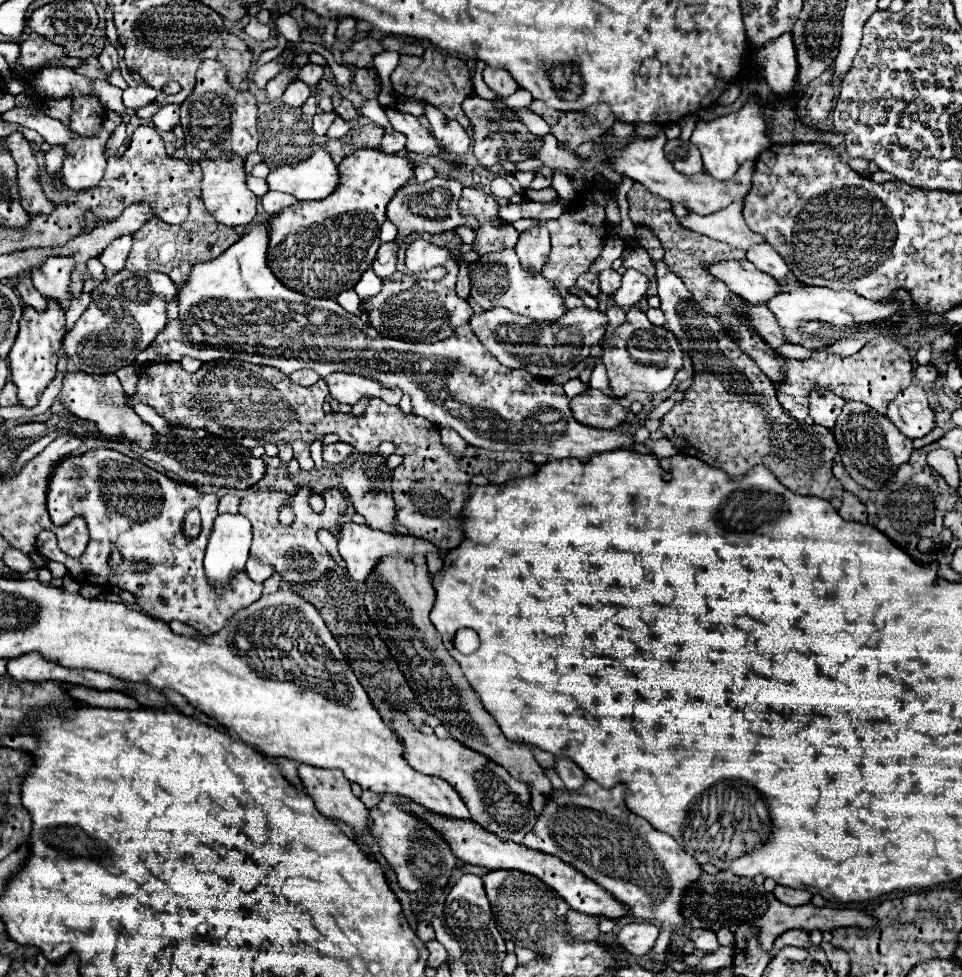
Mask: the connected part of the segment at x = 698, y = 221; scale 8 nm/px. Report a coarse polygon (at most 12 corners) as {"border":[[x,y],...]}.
{"border":[[743,204],[709,216],[689,214],[681,226],[725,242],[753,248],[765,242],[747,228]]}

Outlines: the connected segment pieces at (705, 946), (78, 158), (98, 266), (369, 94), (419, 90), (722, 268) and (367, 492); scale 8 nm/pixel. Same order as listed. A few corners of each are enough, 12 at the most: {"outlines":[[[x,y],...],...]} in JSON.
{"outlines":[[[695,928],[691,940],[703,952],[715,952],[719,940],[713,930]],[[109,132],[75,136],[61,168],[65,186],[83,192],[99,184]],[[99,258],[89,260],[85,276],[105,280],[105,266]],[[375,68],[353,72],[357,92],[365,100],[379,96]],[[427,50],[401,56],[391,74],[399,98],[437,106],[464,128],[471,94],[465,62]],[[749,260],[707,268],[749,304],[767,304],[783,292],[773,276]],[[355,462],[343,490],[367,526],[395,532],[391,478]]]}

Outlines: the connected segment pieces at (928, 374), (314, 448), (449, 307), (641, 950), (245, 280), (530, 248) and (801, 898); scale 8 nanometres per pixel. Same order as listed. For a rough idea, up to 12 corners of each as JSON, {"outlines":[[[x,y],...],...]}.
{"outlines":[[[933,364],[918,365],[915,376],[924,384],[935,382],[939,376]],[[320,436],[311,443],[311,457],[315,467],[324,466],[322,457],[322,442]],[[395,272],[361,302],[387,338],[439,342],[473,310],[455,274]],[[649,922],[627,924],[619,944],[633,956],[645,956],[659,928]],[[253,224],[215,260],[193,266],[179,288],[181,320],[223,304],[299,302],[307,298],[267,266],[267,224]],[[545,226],[521,232],[515,246],[521,264],[539,274],[551,250]],[[775,886],[777,900],[789,906],[807,904],[807,890]]]}

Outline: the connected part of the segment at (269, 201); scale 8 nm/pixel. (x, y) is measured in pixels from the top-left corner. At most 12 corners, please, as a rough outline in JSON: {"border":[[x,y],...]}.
{"border":[[269,190],[261,198],[267,214],[277,214],[291,204],[295,196]]}

